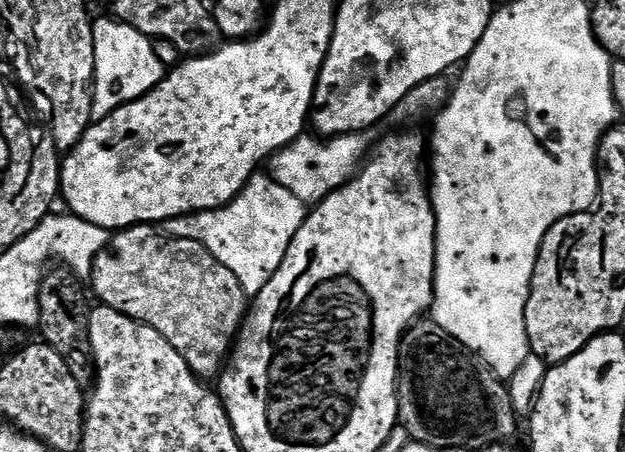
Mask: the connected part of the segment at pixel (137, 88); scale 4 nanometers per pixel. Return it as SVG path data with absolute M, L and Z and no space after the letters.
M113 17L95 18L93 24L96 65L92 88L92 120L97 121L108 117L108 113L120 109L124 104L144 97L166 76L168 68L162 64L160 57L156 57L152 40L132 29L132 25Z

